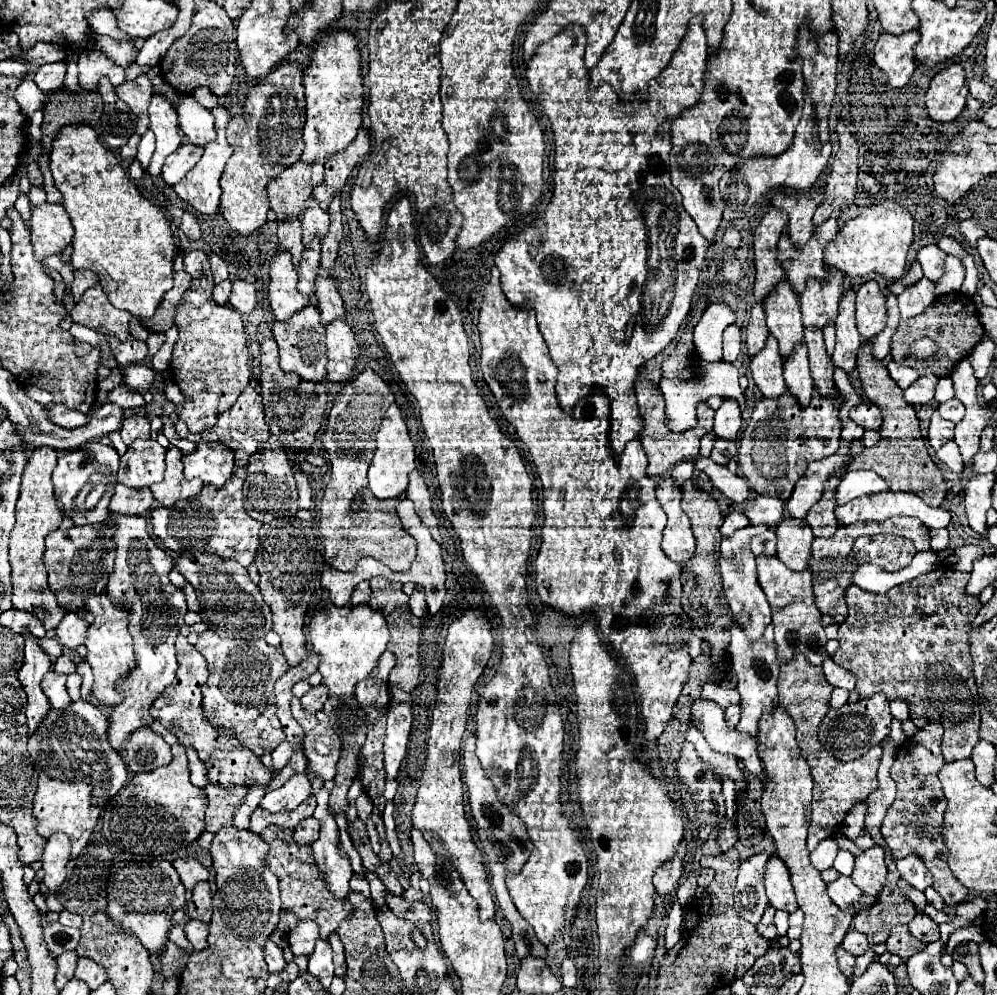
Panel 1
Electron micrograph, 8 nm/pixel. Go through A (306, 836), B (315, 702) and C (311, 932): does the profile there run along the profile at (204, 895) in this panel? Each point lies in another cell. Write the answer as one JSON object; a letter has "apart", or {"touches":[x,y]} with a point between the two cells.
{"A":"apart","B":"apart","C":"apart"}

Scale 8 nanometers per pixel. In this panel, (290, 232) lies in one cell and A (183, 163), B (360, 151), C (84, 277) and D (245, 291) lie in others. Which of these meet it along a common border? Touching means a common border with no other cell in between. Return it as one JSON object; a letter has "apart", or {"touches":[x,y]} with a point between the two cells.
{"A":"apart","B":"apart","C":"apart","D":"apart"}

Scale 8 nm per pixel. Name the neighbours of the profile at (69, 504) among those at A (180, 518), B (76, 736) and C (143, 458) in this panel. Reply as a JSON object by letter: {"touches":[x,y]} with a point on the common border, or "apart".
{"A":"apart","B":"apart","C":{"touches":[117,469]}}

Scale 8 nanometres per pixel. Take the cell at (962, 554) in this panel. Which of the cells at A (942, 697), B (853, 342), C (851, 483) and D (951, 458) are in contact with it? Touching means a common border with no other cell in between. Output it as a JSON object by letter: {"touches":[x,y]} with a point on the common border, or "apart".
{"A":{"touches":[955,569]},"B":"apart","C":"apart","D":"apart"}

